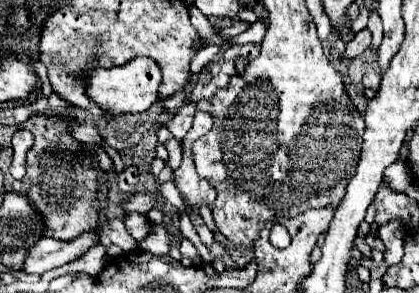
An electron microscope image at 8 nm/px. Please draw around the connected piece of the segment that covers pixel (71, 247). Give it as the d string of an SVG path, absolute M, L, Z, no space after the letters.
M83 233L77 239L67 241L67 243L49 239L49 237L41 237L29 249L29 255L25 255L25 263L21 265L21 271L29 273L29 275L43 275L49 269L75 261L97 241L99 241L99 237L95 233Z

